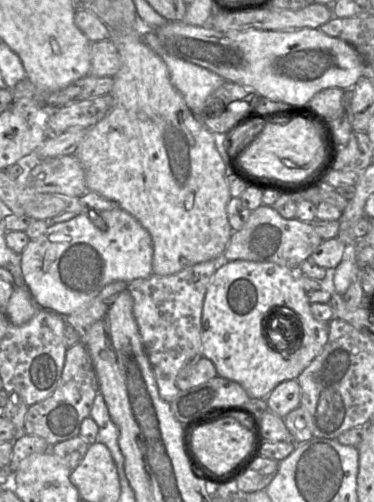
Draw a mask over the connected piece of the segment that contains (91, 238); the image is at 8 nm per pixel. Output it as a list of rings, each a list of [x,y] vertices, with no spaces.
[[[115,209],[109,211],[90,211],[88,213],[81,213],[75,218],[51,225],[46,232],[38,238],[31,239],[26,248],[21,253],[21,268],[22,274],[25,279],[25,284],[29,289],[33,299],[45,310],[55,312],[60,316],[67,317],[73,312],[81,309],[94,300],[100,292],[109,284],[114,282],[131,283],[137,279],[145,279],[152,275],[152,262],[153,262],[154,248],[153,240],[150,233],[136,220],[131,214],[123,209]]]

